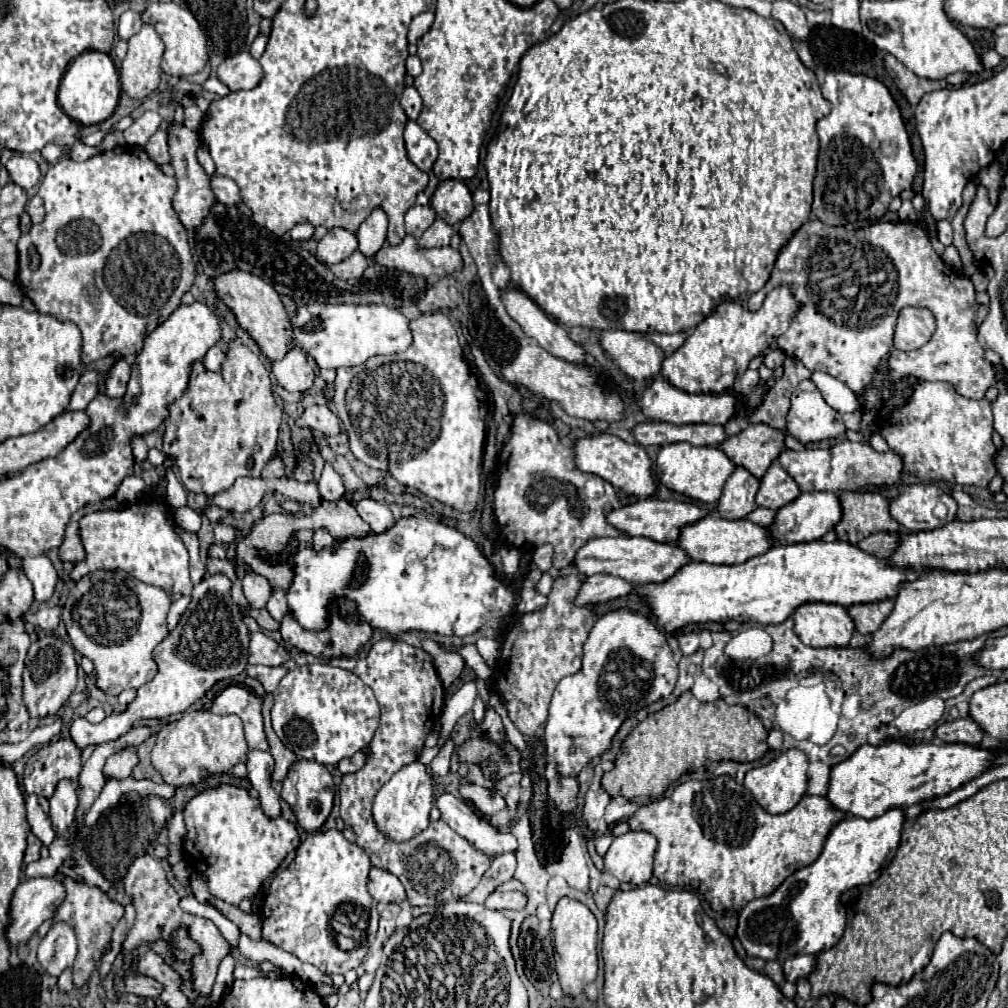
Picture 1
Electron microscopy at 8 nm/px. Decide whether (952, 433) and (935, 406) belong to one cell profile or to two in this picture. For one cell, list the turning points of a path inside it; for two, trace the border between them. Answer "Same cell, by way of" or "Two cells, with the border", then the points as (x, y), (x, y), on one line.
Same cell, by way of (940, 420)

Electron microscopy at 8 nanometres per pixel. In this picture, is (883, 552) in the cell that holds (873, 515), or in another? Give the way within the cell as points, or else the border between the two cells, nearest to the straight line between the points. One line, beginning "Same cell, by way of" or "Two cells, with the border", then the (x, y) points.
Two cells, with the border (855, 545), (859, 540), (863, 540), (863, 538), (867, 538), (871, 534), (878, 534), (879, 532), (894, 534), (901, 532)

